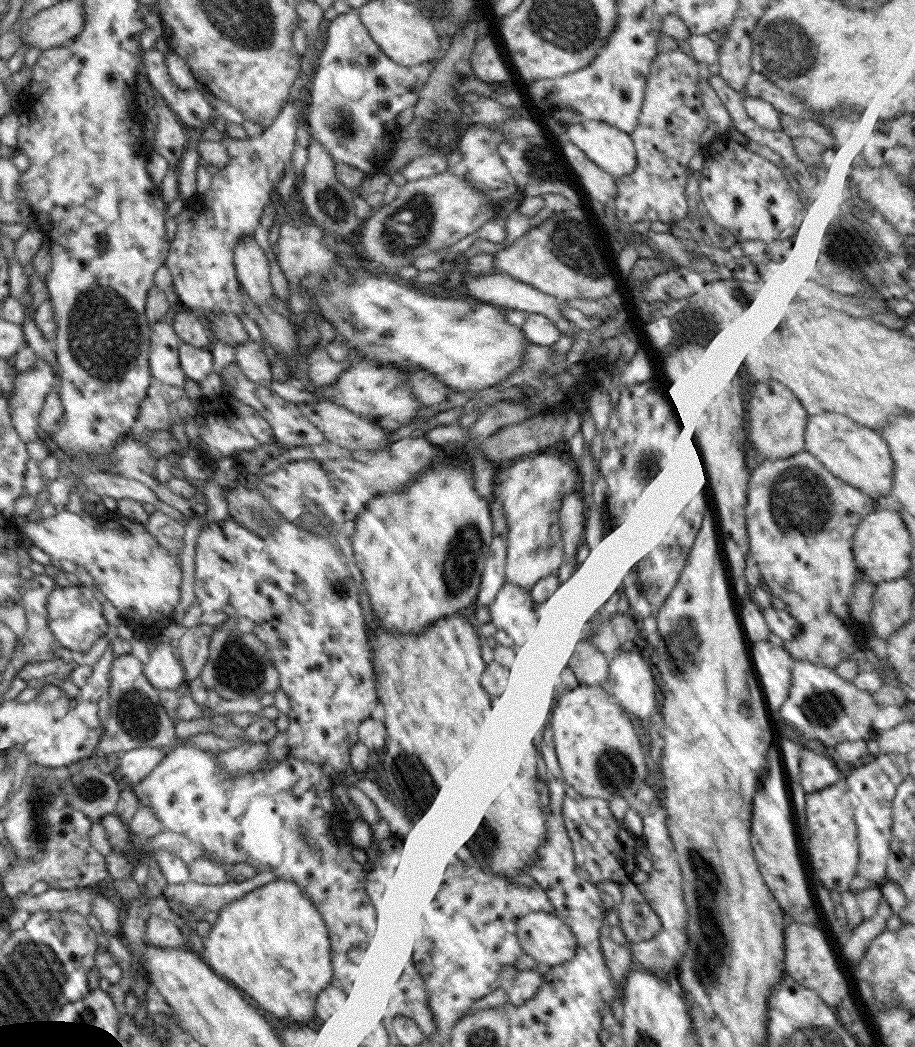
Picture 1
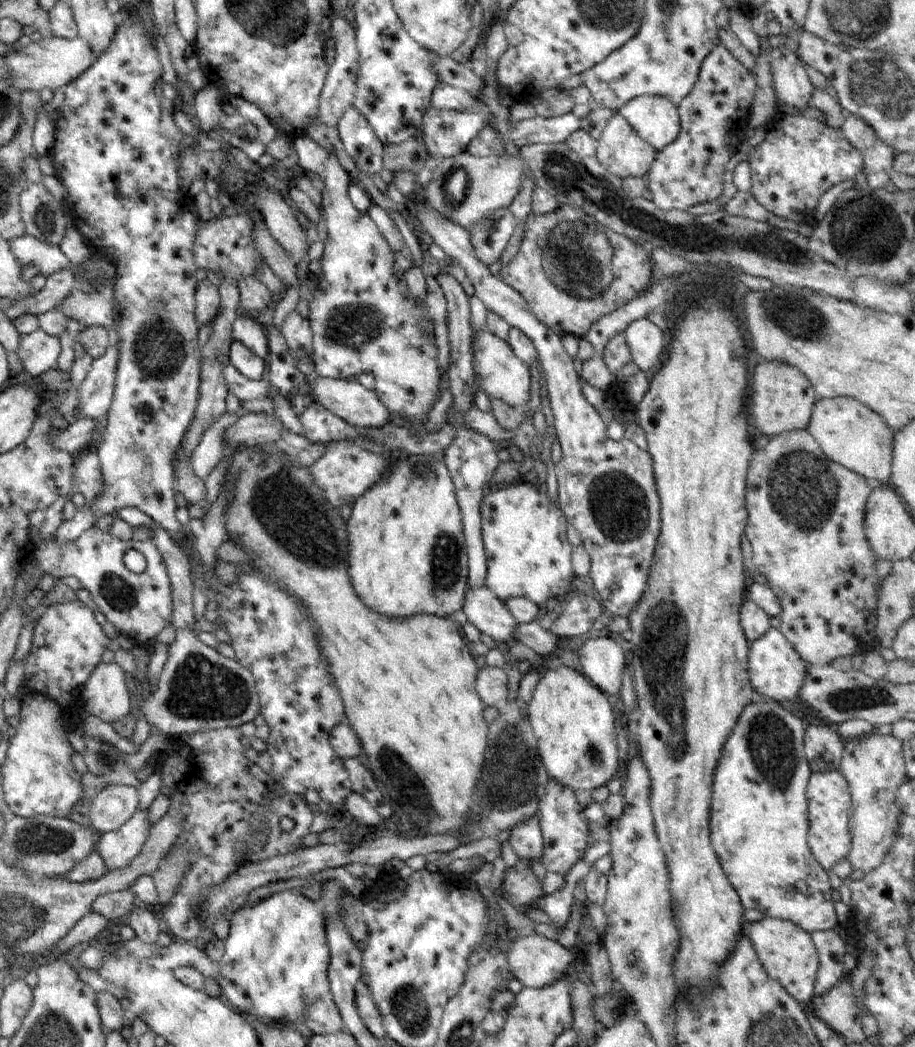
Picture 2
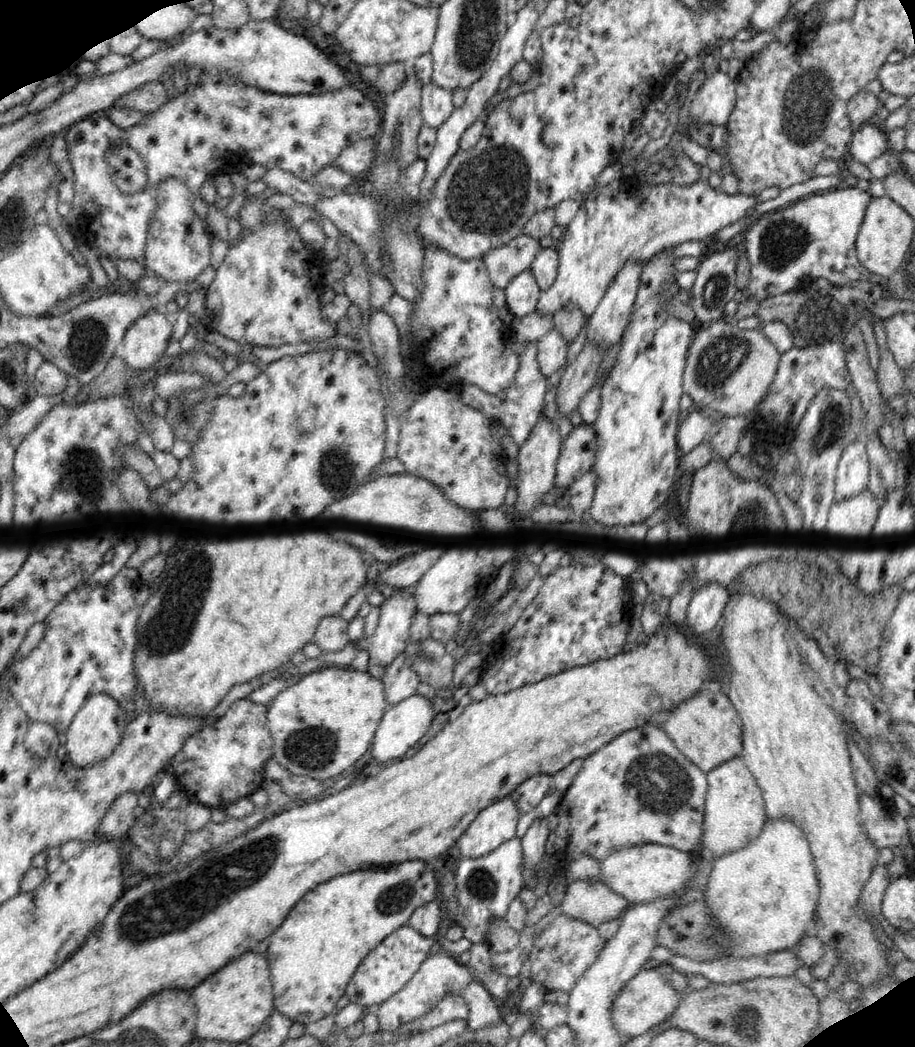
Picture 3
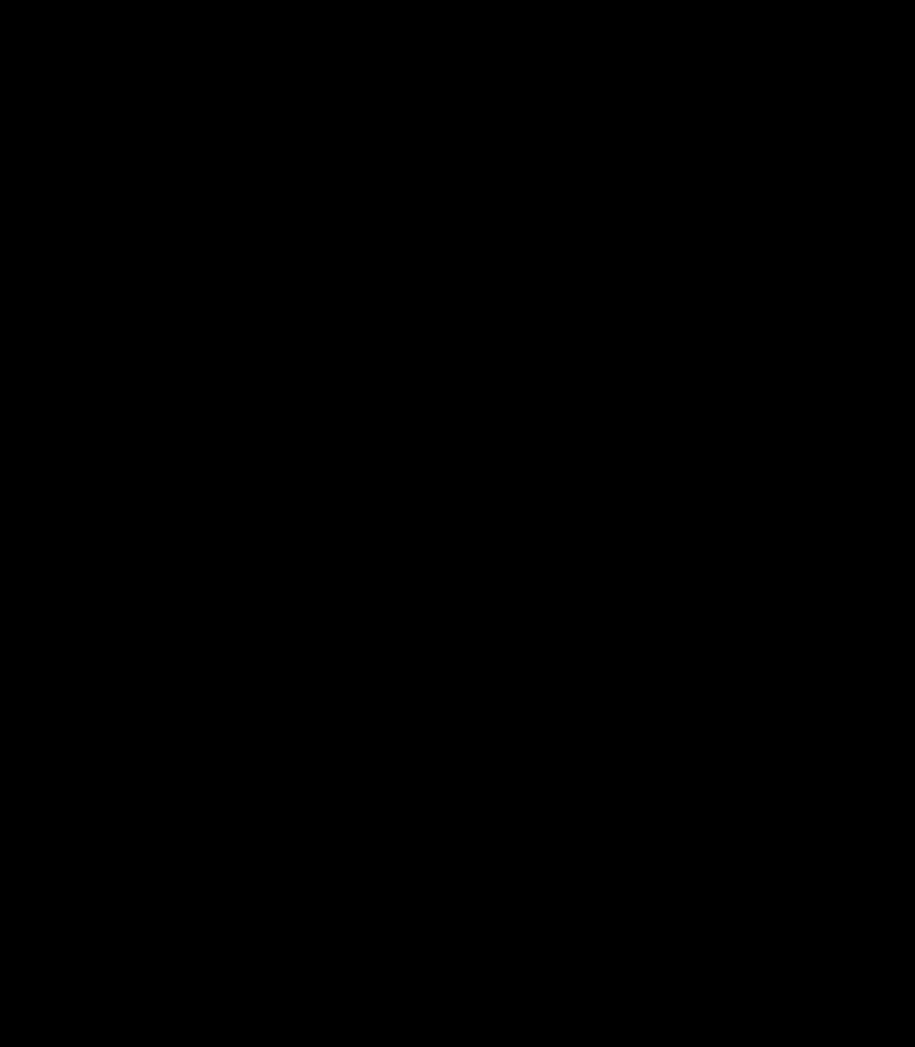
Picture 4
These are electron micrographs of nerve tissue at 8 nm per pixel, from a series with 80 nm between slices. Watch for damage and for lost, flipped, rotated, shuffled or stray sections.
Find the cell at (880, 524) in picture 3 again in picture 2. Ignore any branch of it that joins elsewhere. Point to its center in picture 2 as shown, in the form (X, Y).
(657, 119)

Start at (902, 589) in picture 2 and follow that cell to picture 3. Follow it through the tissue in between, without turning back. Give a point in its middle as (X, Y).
(590, 900)

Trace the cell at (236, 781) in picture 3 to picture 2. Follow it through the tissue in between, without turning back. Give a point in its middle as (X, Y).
(566, 833)

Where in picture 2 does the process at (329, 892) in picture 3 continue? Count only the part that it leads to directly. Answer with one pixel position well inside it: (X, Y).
(759, 813)

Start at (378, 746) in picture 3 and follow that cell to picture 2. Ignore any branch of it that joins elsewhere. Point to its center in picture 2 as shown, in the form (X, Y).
(602, 661)

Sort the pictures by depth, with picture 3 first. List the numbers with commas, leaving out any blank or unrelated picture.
3, 1, 2

